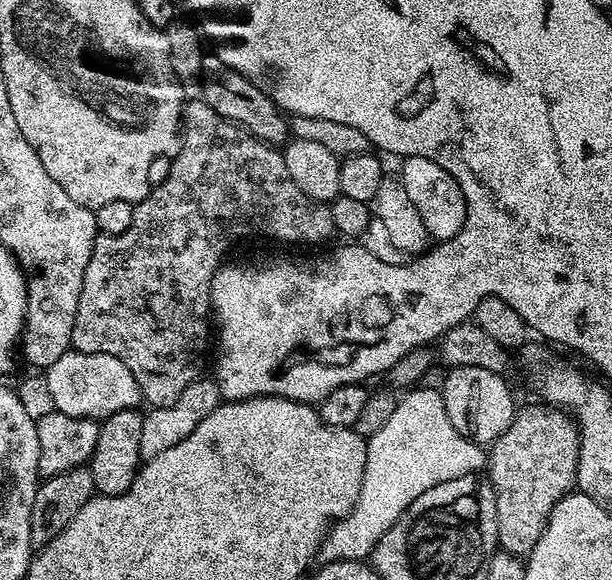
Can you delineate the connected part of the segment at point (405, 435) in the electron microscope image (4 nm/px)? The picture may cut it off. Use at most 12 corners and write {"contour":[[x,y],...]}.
{"contour":[[407,390],[369,436],[362,496],[319,564],[369,560],[405,504],[483,470],[441,390]]}

